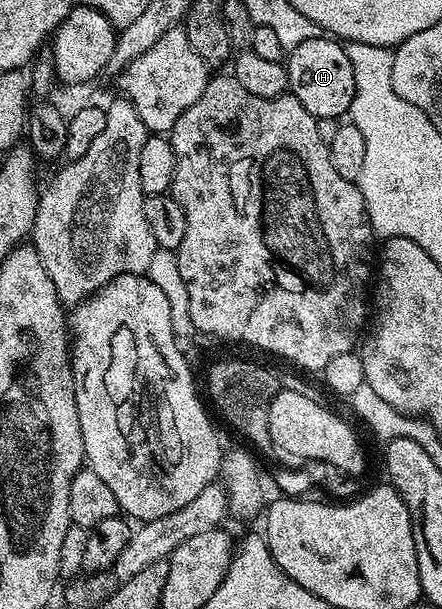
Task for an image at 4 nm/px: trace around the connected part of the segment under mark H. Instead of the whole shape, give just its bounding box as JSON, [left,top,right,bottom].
[286,35,356,119]

